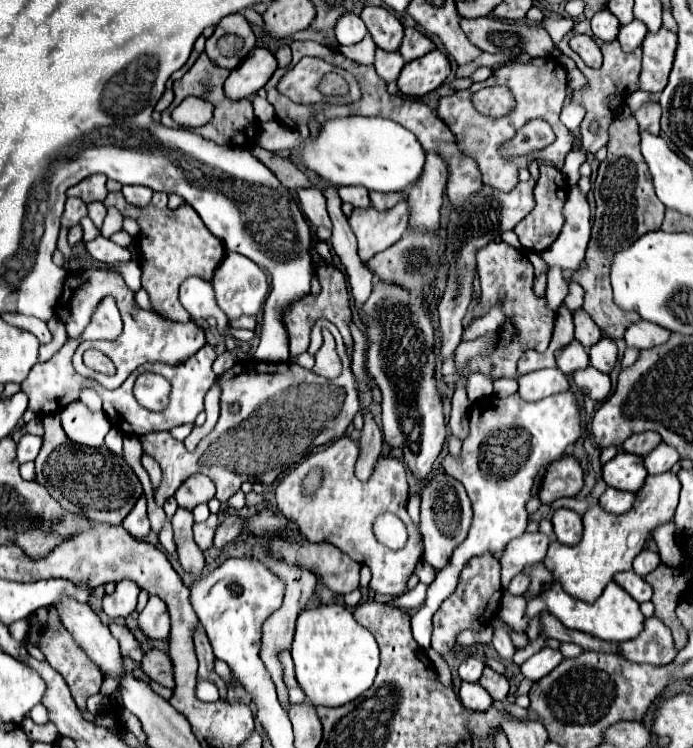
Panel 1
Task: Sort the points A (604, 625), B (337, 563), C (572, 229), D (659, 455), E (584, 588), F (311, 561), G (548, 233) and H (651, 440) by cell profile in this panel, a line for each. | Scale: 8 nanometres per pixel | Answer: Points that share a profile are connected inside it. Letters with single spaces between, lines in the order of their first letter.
A
B F
C
D
E
G
H

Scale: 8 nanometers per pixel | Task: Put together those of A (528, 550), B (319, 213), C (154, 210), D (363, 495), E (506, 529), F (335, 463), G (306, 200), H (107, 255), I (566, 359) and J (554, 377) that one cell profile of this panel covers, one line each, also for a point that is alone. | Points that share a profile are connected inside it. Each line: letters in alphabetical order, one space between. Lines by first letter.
A
B G
C
D F
E
H
I
J

